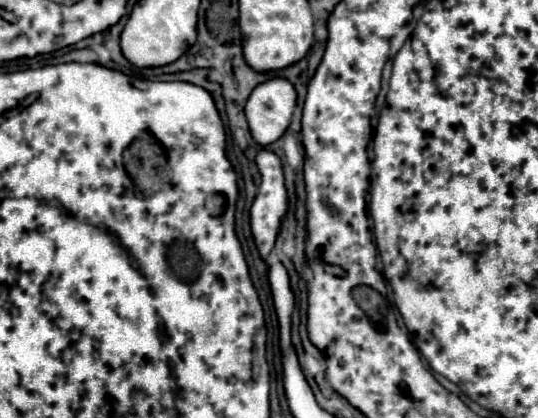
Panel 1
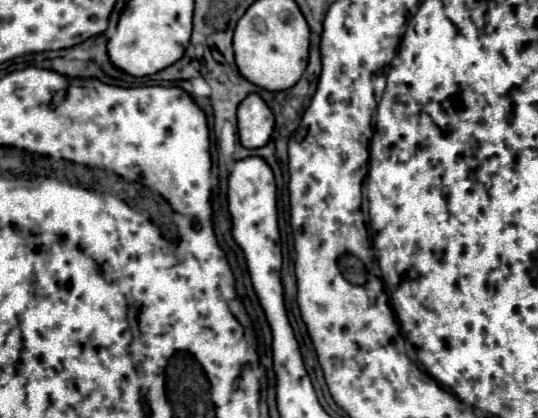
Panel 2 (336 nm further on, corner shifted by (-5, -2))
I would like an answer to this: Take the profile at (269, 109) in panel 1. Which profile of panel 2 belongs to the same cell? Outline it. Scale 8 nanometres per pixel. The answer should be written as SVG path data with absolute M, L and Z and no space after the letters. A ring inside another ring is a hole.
M250 93L238 105L238 135L248 149L264 147L274 131L274 115L260 95Z

